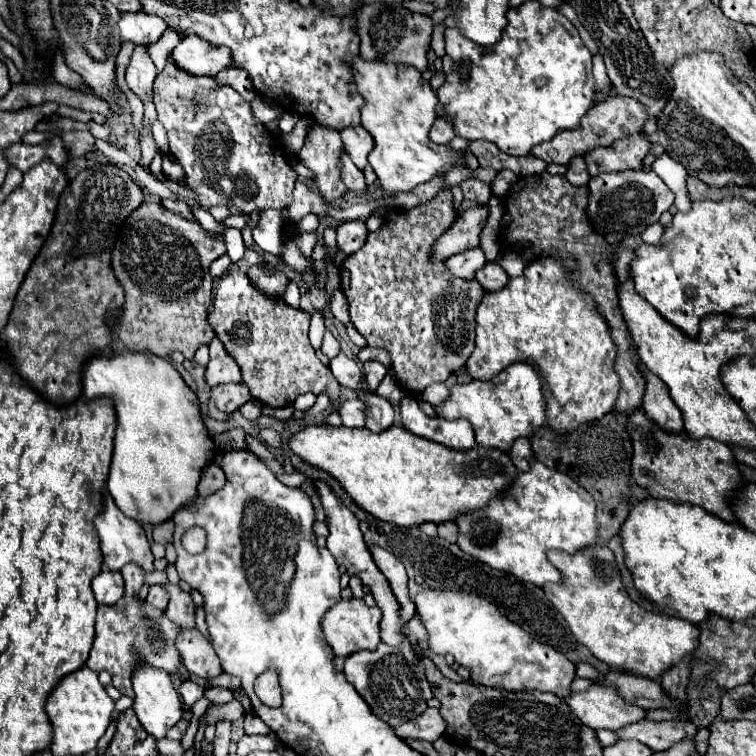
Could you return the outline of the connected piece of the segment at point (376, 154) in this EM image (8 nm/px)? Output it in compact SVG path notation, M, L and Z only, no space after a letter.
M358 55L352 61L352 75L356 91L364 99L360 109L362 127L374 137L374 149L368 155L368 163L374 167L386 193L412 191L416 185L430 181L446 165L464 167L462 153L428 141L428 131L436 121L436 93L418 69L402 63L366 61Z

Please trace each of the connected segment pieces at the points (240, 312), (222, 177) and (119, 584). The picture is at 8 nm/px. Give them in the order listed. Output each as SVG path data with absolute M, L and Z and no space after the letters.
M228 271L214 295L212 311L208 313L216 337L222 341L228 355L234 357L242 371L242 381L248 385L252 397L268 407L286 407L302 393L328 391L330 399L338 403L340 383L334 379L328 367L316 357L310 339L308 325L310 315L302 309L292 309L282 297L264 297L248 281L246 273Z
M172 55L166 59L166 67L156 75L154 81L154 105L160 123L168 131L170 153L182 165L186 177L184 185L198 193L198 203L208 209L212 205L238 207L244 213L252 213L254 209L286 209L292 203L294 181L298 179L296 171L288 163L286 155L278 155L278 147L274 137L266 131L266 127L252 115L252 107L244 101L232 87L218 85L216 77L194 77L182 71Z
M100 571L92 579L92 591L96 595L96 601L100 605L114 605L124 595L124 579L122 573L112 571Z

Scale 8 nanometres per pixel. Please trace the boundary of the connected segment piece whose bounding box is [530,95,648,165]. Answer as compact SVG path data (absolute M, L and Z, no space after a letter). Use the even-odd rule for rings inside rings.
M608 97L606 101L602 103L596 103L588 109L588 113L582 117L580 121L580 129L564 129L564 131L558 131L556 137L552 137L550 141L544 141L540 145L534 145L530 155L546 161L546 163L558 163L558 165L566 165L572 157L576 155L582 155L594 147L608 147L612 145L616 139L620 137L628 137L628 135L634 135L634 133L640 133L644 123L648 119L648 113L646 113L646 107L632 99L632 97Z

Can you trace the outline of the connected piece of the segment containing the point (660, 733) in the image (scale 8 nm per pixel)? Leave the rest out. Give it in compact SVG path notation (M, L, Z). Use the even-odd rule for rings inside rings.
M638 721L634 725L616 731L620 739L636 739L648 745L652 751L664 751L674 743L692 739L696 735L696 725L690 721Z

